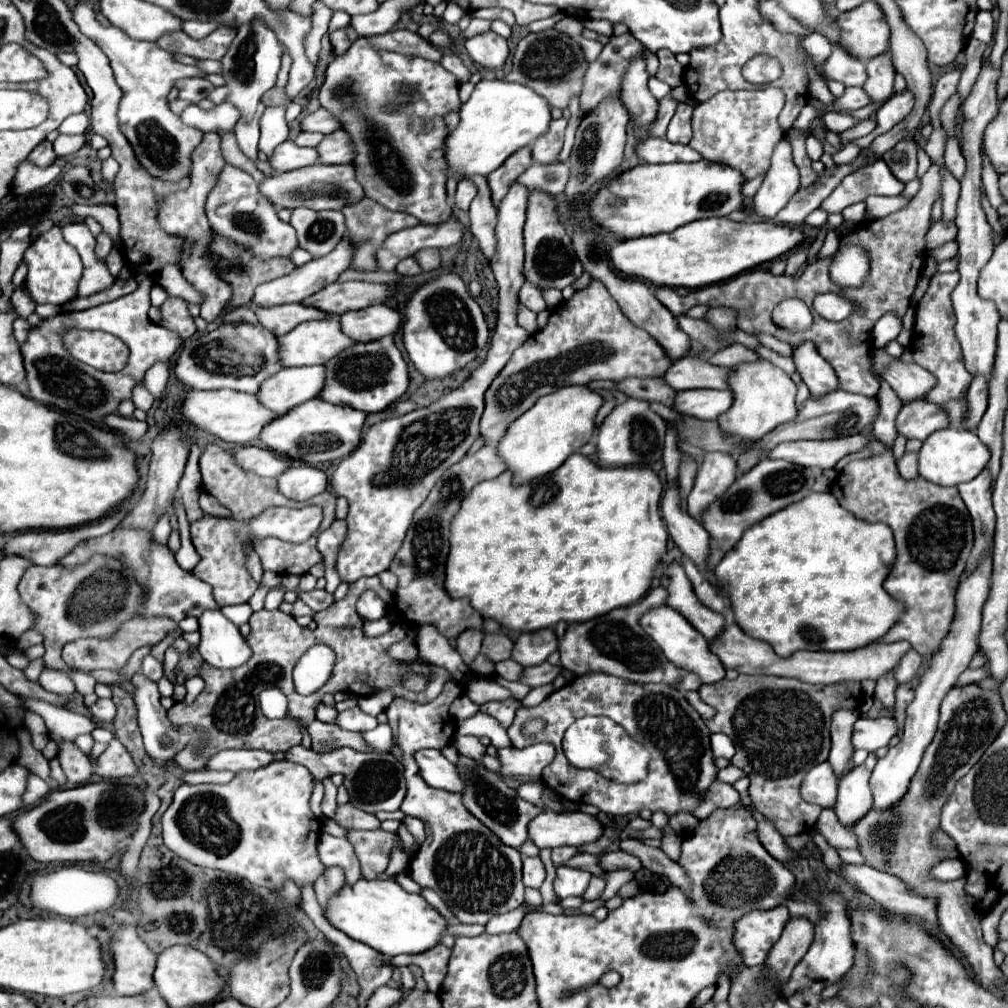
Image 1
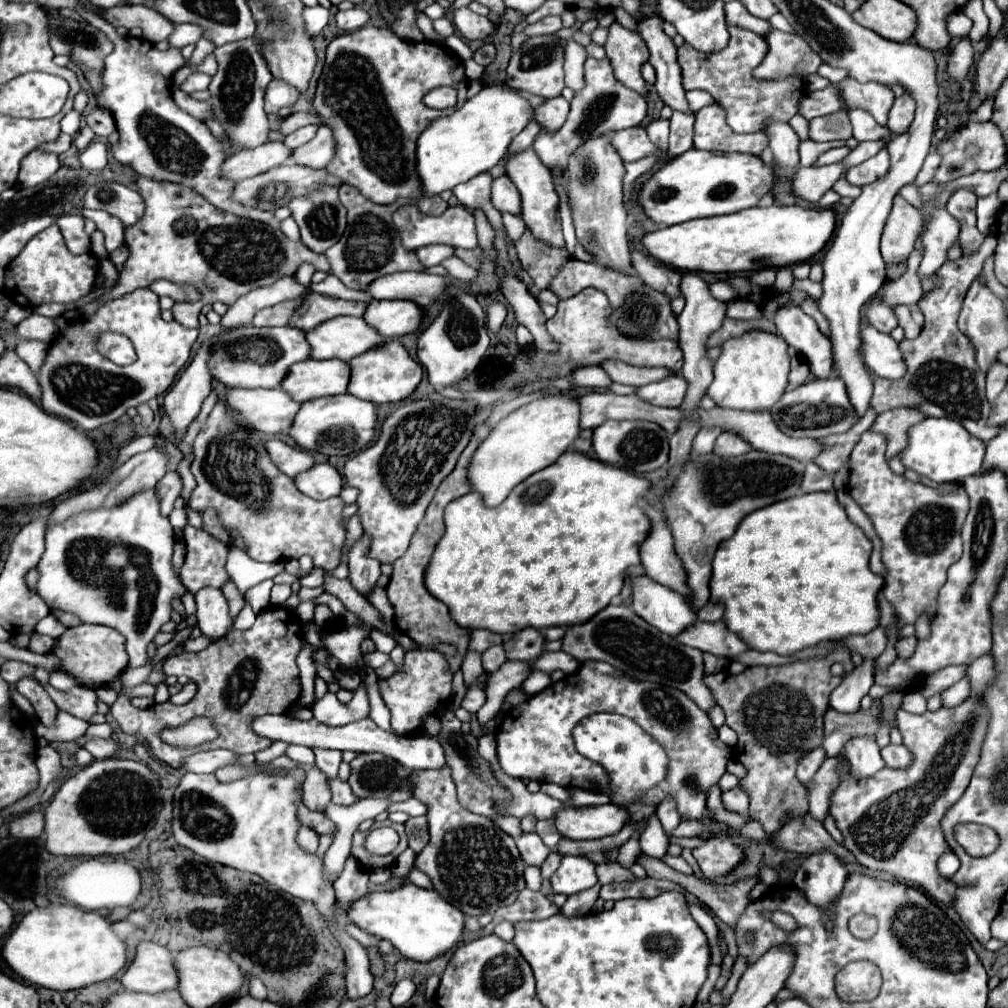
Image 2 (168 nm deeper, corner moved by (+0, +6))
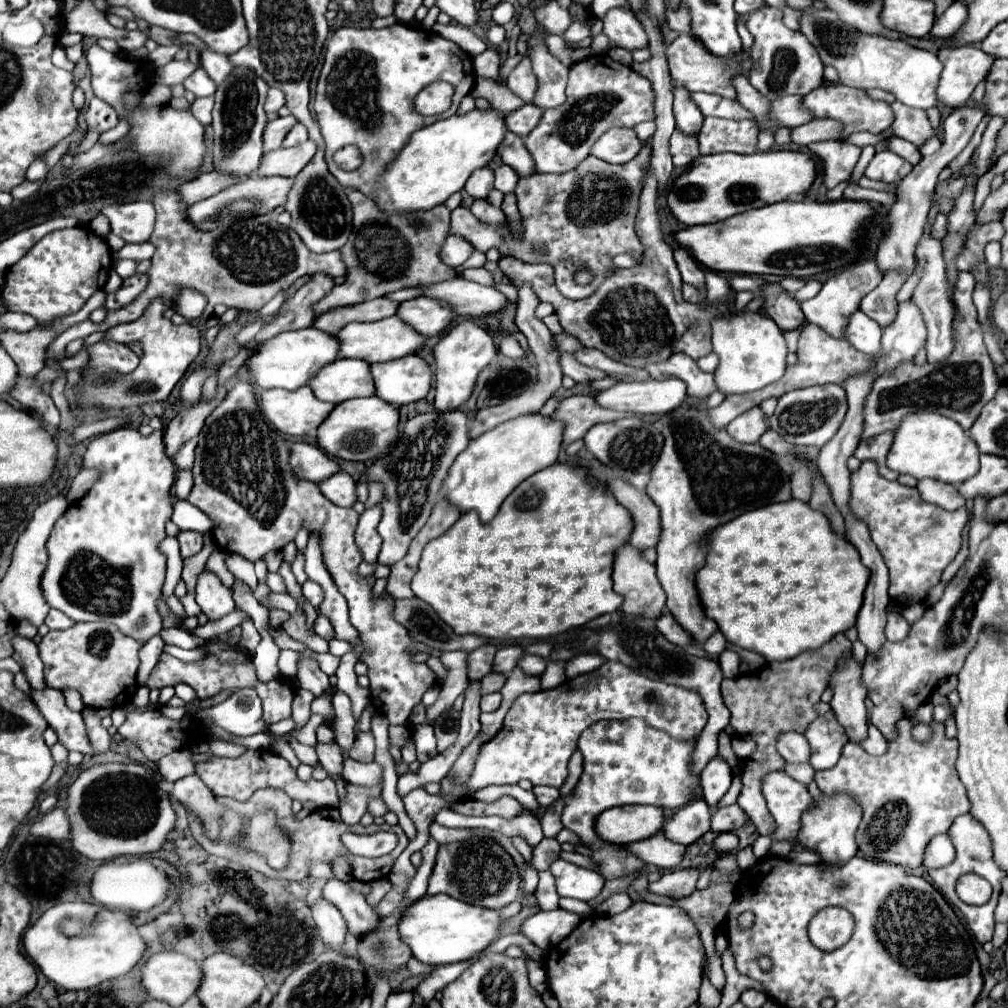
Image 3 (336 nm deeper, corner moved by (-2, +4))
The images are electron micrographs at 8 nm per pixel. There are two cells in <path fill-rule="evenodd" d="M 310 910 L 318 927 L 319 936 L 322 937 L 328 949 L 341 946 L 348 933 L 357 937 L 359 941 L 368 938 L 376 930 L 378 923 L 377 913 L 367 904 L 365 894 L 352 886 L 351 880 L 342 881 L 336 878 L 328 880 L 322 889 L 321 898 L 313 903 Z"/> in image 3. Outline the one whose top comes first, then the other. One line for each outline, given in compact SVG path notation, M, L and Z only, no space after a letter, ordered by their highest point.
M328 880L322 889L322 896L339 909L348 933L359 941L368 938L376 930L377 913L367 904L365 894L352 886L351 880Z
M321 896L319 901L313 903L310 910L315 925L318 927L319 936L322 937L326 948L334 949L341 946L346 940L348 929L339 909L325 896Z

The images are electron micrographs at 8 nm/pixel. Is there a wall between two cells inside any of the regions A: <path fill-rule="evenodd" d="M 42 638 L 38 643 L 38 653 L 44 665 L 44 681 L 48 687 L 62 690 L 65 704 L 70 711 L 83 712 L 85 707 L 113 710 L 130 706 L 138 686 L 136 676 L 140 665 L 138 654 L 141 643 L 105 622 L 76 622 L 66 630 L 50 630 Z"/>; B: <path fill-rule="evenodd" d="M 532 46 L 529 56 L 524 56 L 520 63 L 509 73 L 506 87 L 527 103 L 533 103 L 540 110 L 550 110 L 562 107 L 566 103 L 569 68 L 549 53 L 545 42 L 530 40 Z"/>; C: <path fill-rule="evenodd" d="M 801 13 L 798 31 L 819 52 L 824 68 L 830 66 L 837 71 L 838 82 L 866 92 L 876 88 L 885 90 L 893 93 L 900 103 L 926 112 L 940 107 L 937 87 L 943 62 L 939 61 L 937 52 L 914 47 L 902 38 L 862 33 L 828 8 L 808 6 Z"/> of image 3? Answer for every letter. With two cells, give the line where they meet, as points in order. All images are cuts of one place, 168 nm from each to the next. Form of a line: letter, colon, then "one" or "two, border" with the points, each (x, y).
A: two, border (62, 690), (67, 687), (74, 688), (80, 694), (82, 702), (86, 706)
B: two, border (529, 56), (531, 67), (537, 80), (536, 91), (531, 99), (532, 102)
C: one

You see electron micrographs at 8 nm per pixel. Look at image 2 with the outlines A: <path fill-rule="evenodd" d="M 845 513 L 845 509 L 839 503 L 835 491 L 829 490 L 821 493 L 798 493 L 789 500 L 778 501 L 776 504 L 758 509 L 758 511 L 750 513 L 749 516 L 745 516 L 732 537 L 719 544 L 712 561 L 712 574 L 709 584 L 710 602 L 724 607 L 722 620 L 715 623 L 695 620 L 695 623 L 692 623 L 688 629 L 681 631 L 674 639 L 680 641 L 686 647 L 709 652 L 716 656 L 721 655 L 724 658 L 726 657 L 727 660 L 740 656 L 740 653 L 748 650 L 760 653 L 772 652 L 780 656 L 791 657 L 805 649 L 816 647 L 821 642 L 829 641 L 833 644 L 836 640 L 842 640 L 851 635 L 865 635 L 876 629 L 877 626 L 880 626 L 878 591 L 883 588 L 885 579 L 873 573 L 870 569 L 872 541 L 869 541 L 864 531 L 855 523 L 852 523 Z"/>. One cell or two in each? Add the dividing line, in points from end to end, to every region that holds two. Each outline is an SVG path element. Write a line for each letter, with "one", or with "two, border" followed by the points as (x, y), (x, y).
A: two, border (721, 620), (735, 633), (749, 649)

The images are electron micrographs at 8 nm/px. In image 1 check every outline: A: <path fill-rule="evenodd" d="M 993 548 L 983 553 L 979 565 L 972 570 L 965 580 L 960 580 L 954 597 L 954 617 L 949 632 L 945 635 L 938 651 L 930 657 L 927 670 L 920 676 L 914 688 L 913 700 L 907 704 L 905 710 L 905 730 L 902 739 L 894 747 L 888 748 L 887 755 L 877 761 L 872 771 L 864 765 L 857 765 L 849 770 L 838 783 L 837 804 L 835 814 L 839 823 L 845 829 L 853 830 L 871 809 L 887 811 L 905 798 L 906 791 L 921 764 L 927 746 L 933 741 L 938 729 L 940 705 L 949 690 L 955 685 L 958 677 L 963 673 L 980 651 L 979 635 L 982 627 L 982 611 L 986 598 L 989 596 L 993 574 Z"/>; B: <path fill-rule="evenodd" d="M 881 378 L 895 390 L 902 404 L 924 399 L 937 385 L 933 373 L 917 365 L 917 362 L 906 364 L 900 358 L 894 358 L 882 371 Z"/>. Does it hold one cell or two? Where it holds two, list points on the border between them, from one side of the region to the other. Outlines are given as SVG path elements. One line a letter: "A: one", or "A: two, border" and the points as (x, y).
A: two, border (872, 771), (869, 775), (868, 783), (872, 796), (872, 808)
B: one

